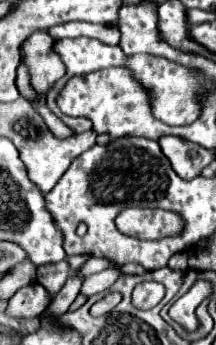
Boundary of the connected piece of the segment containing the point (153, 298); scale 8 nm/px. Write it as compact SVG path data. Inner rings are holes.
M144 282L138 285L132 293L132 303L135 307L148 310L155 307L163 299L165 287L158 282Z

